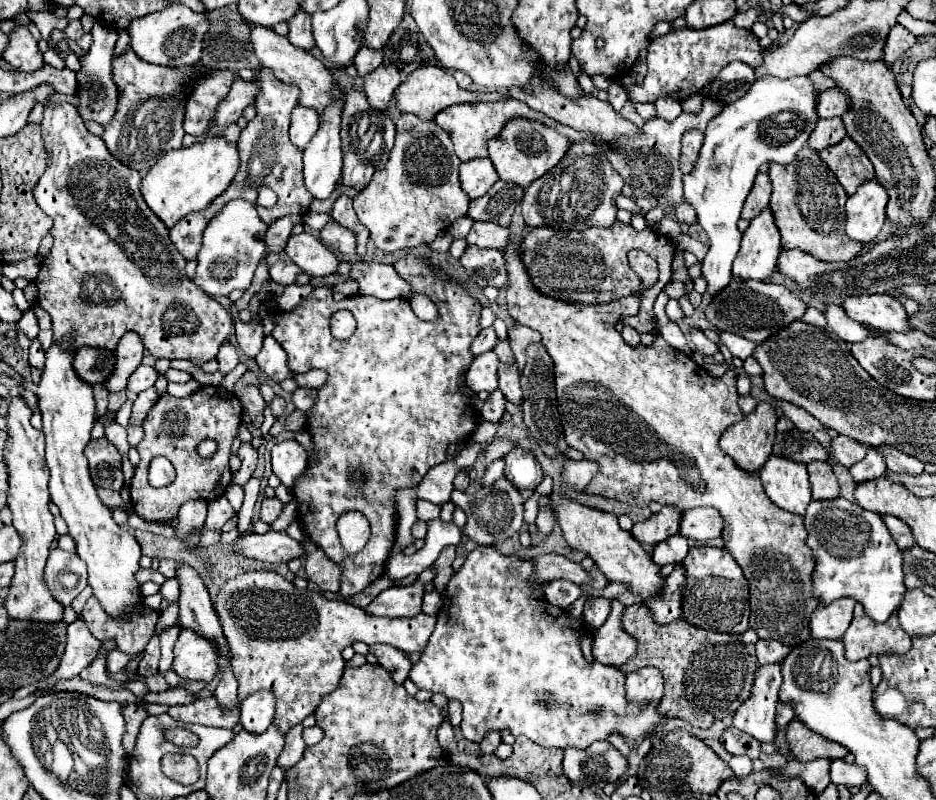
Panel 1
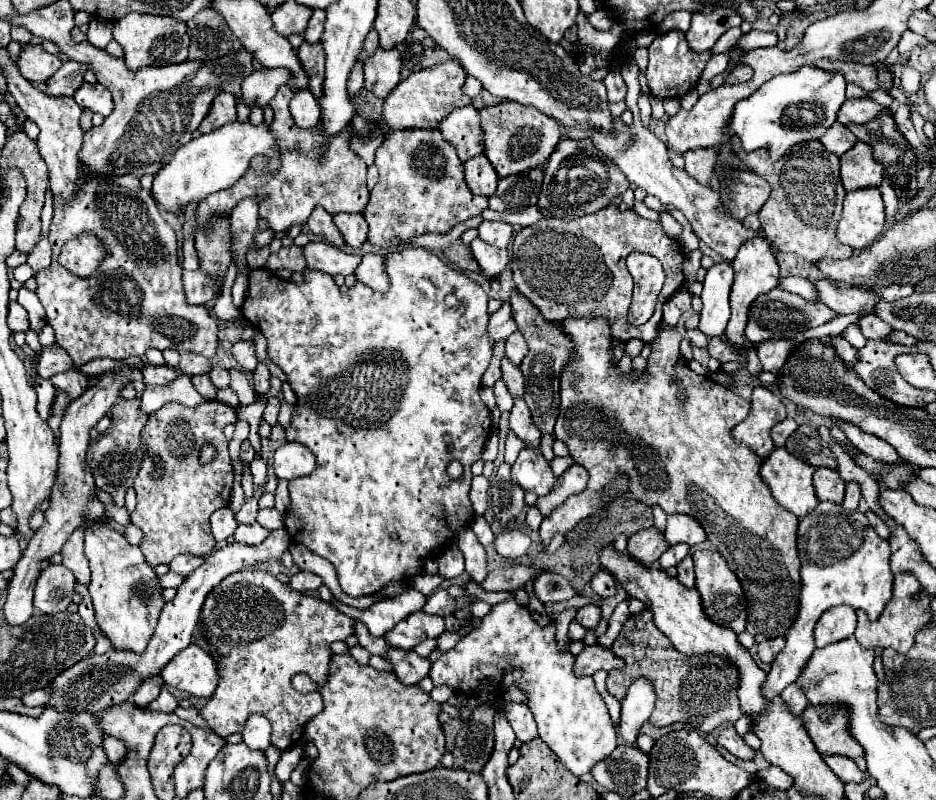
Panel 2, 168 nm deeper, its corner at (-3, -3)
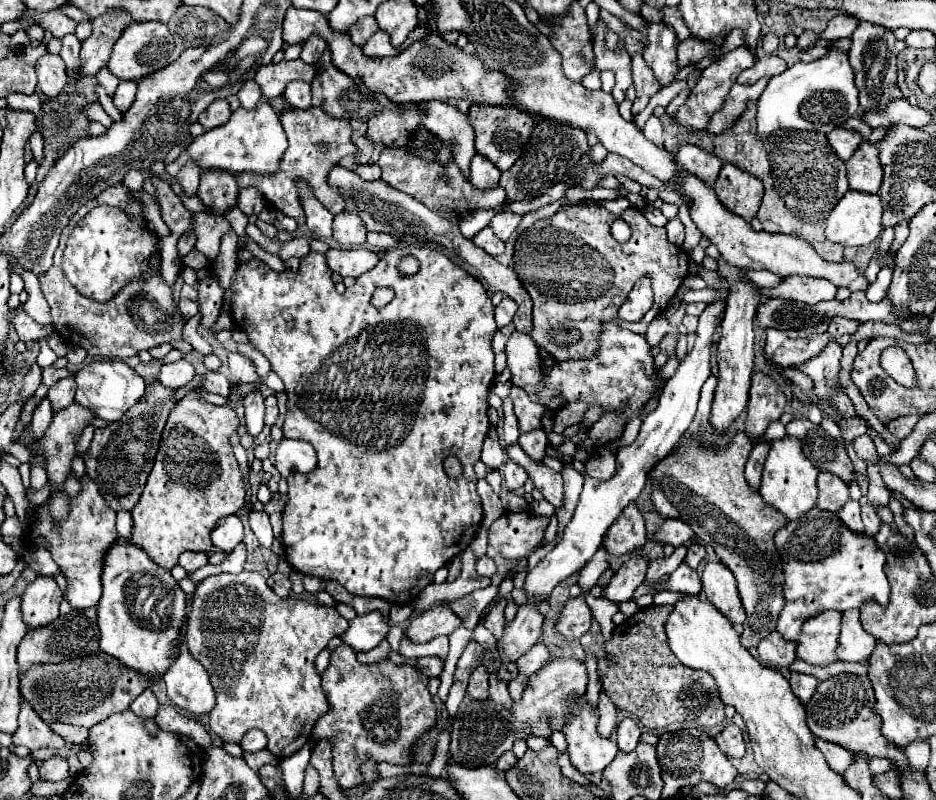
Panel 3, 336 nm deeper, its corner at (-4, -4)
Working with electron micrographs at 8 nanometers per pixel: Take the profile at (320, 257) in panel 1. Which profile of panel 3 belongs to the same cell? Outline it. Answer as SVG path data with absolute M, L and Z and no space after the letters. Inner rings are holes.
M357 247L357 249L329 249L327 251L327 263L331 271L339 273L341 277L359 277L367 271L371 271L379 257L375 251Z

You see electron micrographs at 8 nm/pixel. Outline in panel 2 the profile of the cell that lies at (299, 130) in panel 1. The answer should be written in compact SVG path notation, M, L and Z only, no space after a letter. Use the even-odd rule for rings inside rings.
M310 90L294 92L294 98L290 100L290 112L298 128L306 130L318 126L318 100Z

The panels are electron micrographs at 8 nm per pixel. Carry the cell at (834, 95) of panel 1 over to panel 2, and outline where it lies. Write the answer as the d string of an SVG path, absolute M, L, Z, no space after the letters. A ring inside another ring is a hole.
M852 98L840 106L836 120L842 124L850 124L850 122L864 124L864 122L872 120L874 116L878 116L882 110L884 110L884 106L880 106L878 102L874 102L870 98Z

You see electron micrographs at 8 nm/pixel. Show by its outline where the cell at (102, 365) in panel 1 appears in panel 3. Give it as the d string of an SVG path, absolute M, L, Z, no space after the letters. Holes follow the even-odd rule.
M73 377L57 381L47 393L47 399L51 401L53 411L61 411L61 409L69 407L73 403L73 397L75 397L75 379Z

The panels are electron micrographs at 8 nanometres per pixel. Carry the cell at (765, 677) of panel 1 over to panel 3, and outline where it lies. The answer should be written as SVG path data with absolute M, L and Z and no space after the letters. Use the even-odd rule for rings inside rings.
M813 507L803 517L781 527L773 541L779 549L785 575L785 605L777 619L777 631L785 639L795 641L801 625L827 609L855 609L861 607L865 599L887 605L889 581L883 553L877 549L873 537L855 537L855 533L847 533L847 527L835 513Z

